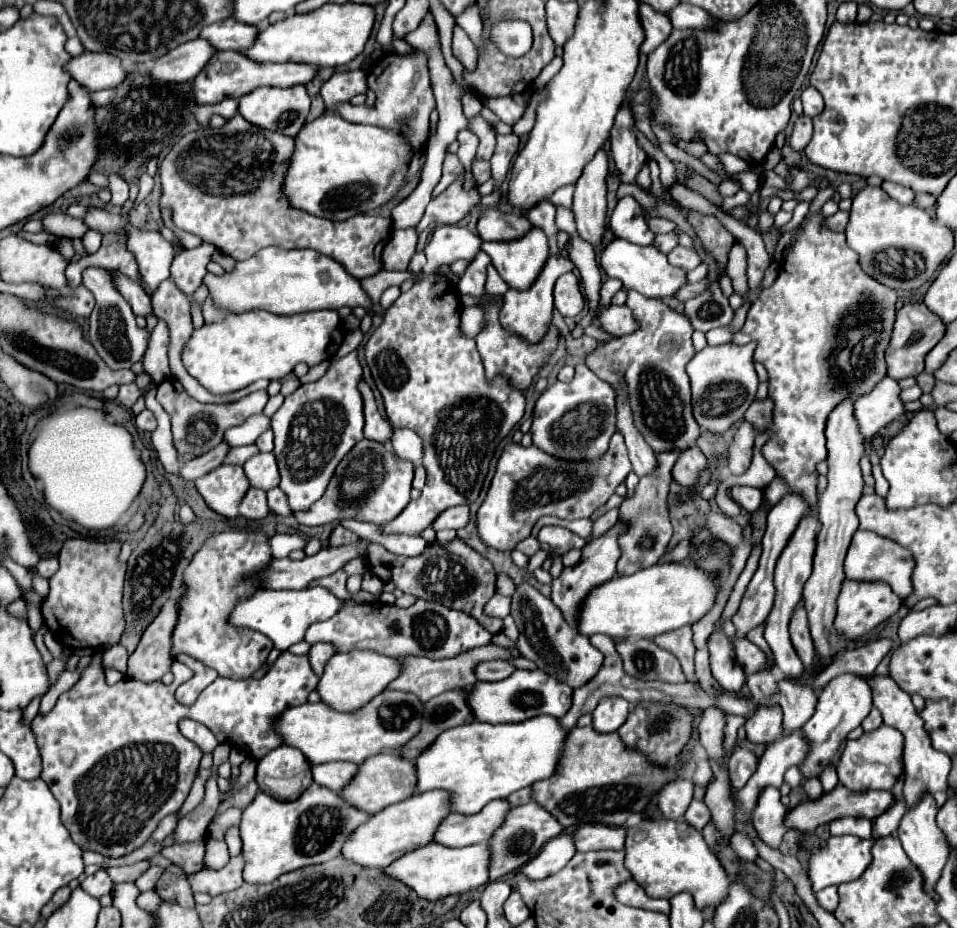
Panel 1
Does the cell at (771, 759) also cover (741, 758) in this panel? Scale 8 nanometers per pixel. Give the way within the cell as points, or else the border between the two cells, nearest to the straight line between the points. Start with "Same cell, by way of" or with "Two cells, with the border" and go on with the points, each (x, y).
Two cells, with the border (737, 791), (741, 790), (748, 783), (748, 780), (750, 780), (751, 775), (754, 775), (754, 772), (757, 770), (758, 767), (759, 757)

